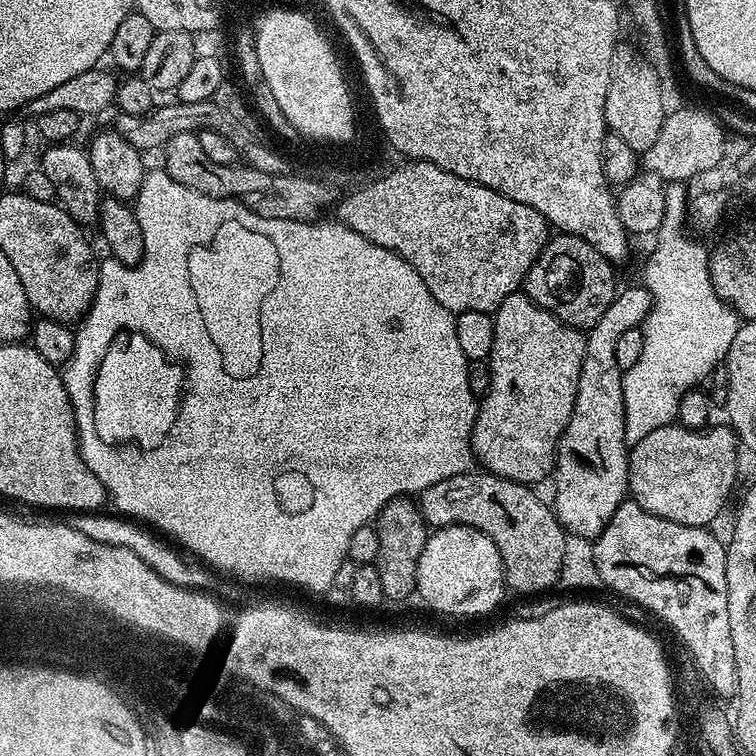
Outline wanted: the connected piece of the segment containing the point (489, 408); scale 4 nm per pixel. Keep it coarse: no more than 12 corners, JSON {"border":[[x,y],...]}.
{"border":[[523,291],[496,308],[472,455],[553,475],[586,344]]}

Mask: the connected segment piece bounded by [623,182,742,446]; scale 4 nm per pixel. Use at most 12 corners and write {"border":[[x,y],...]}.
{"border":[[666,214],[642,284],[642,355],[623,373],[629,446],[671,425],[727,361],[741,317],[714,290],[709,249]]}

